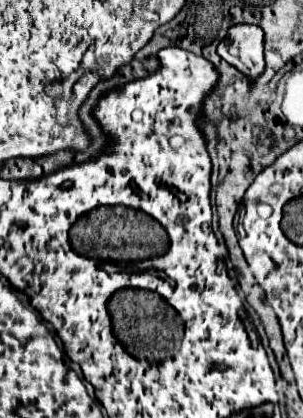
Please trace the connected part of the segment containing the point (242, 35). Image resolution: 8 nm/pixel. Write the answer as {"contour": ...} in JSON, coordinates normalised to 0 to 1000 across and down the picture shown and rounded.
{"contour":[[[766,60],[752,89],[726,98],[719,132],[818,184],[871,170],[871,74],[851,60]]]}

